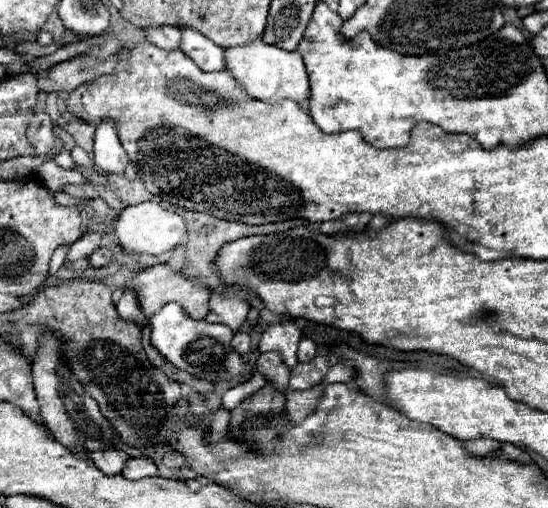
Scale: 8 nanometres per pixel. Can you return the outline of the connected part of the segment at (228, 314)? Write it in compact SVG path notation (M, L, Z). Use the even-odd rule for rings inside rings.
M211 296L209 314L205 316L207 322L219 322L229 326L233 332L239 332L249 312L249 304L237 300L235 296Z

